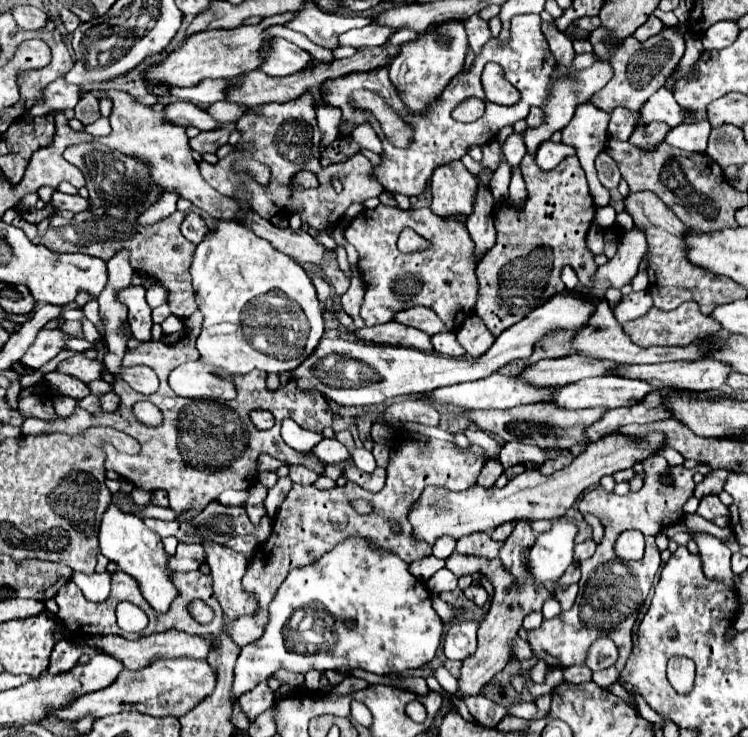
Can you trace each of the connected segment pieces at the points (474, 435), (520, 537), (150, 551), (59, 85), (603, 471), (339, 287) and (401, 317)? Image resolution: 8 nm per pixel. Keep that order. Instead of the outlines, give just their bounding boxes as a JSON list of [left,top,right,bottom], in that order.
[[465,429,501,459],[500,521,534,579],[98,505,178,613],[32,77,84,117],[408,431,666,545],[318,251,350,297],[396,307,448,337]]

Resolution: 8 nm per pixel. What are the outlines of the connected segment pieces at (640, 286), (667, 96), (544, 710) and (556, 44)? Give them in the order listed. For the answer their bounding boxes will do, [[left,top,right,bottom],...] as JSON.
[[632,257,648,291],[638,87,692,127],[532,694,551,721],[544,27,574,65]]

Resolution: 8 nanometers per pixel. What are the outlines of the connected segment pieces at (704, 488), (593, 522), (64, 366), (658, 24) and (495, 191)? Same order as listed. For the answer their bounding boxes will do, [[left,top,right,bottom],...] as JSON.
[[694,469,730,499],[584,515,604,543],[58,355,104,383],[634,15,664,41],[490,157,510,199]]

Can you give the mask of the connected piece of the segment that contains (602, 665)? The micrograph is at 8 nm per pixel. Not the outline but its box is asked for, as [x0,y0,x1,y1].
[584,639,618,671]

